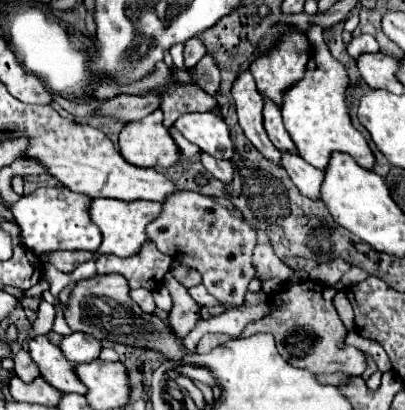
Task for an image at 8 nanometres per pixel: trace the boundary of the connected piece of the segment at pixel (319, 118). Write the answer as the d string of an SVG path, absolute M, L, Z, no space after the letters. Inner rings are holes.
M310 24L307 38L312 42L312 54L306 64L306 74L302 80L292 84L282 92L282 118L284 128L288 130L292 142L298 148L298 154L308 160L312 166L324 170L330 152L346 152L350 154L362 168L372 168L374 156L368 148L364 136L352 126L344 90L348 86L348 74L344 66L332 58L326 42L324 42L323 29L318 24Z

